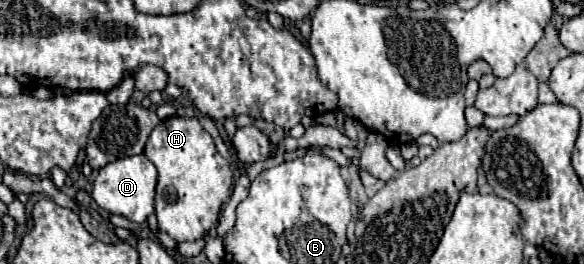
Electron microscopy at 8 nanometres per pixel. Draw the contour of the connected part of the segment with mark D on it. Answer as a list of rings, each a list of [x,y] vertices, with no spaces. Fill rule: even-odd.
[[[138,154],[120,158],[104,166],[94,180],[92,198],[106,212],[120,214],[132,222],[142,224],[154,212],[154,190],[156,190],[156,168],[144,154]]]

